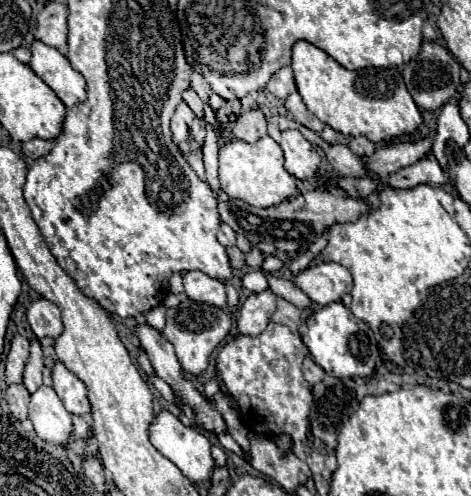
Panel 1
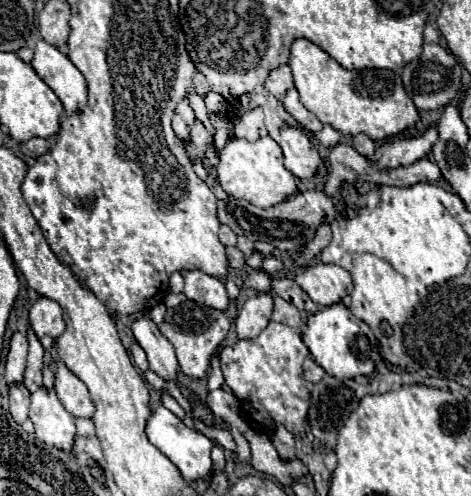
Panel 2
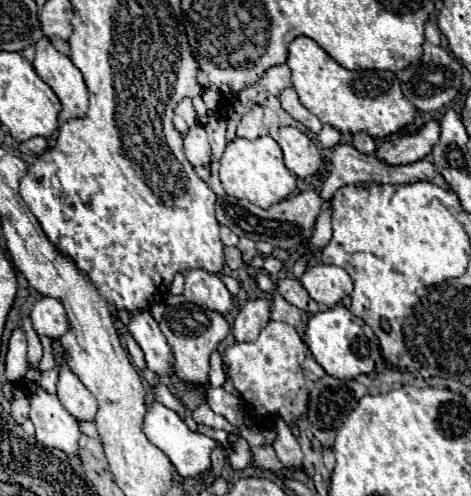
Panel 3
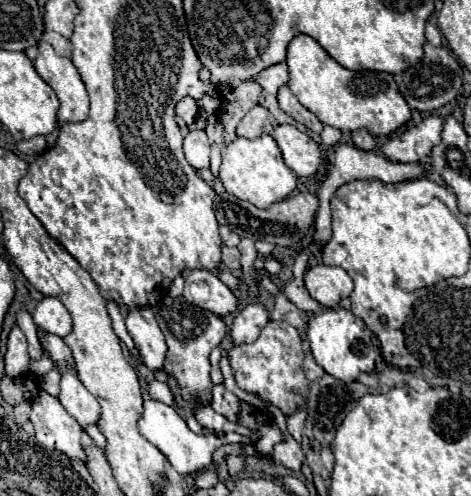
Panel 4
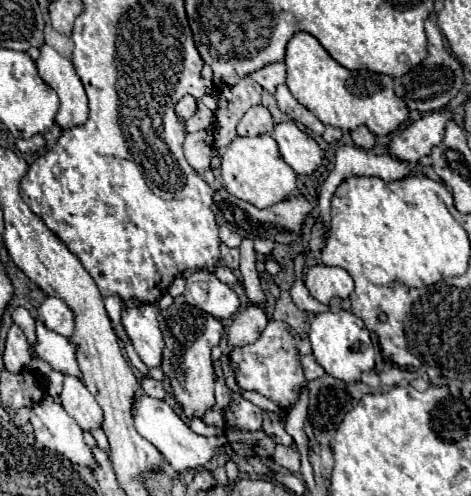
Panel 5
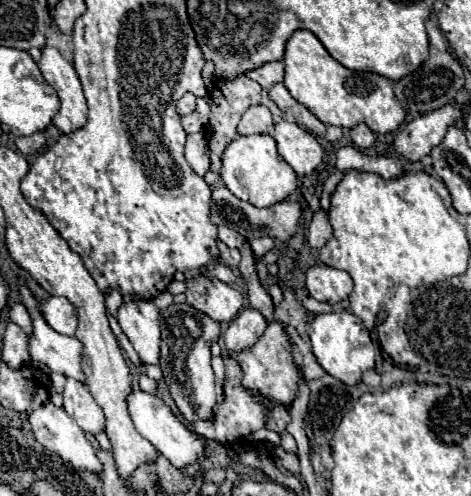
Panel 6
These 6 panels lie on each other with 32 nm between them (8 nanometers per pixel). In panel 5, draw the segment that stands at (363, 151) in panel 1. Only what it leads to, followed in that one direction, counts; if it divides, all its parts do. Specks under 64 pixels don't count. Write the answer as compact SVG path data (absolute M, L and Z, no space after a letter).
M366 126L356 128L354 132L350 132L350 136L352 136L352 140L354 140L354 144L356 144L358 148L362 148L362 150L374 148L374 134L372 134Z

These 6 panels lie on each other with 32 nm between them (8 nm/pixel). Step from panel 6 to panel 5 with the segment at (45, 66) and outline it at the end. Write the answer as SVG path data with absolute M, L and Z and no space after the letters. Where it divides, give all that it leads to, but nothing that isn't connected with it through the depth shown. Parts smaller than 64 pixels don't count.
M44 44L40 48L36 66L42 80L52 86L60 98L56 124L62 130L84 124L84 120L88 120L88 98L72 62L60 56L52 46Z

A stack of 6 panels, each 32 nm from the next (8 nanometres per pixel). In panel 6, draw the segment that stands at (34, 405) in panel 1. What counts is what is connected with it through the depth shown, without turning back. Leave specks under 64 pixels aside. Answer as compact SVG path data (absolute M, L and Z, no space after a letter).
M50 400L34 410L30 416L28 416L28 422L32 426L32 432L36 436L36 440L50 452L58 454L64 462L68 462L72 468L76 470L84 470L84 472L92 472L92 474L100 474L102 472L102 462L98 460L96 456L96 450L92 448L92 444L86 440L86 434L82 432L82 428L62 410L62 408L56 408Z

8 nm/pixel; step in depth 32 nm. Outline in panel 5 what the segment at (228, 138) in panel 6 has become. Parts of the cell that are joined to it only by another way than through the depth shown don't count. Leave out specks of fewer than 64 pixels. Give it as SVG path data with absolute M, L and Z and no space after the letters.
M240 78L238 84L220 84L216 86L216 100L218 106L214 110L214 126L216 130L216 140L214 140L214 150L222 152L234 138L236 138L236 126L240 118L246 114L248 108L260 104L260 94L262 88L256 84L252 78Z

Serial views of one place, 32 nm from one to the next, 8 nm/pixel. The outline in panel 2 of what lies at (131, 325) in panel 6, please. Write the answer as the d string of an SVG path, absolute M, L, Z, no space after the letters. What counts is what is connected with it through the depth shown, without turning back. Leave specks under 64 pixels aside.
M144 314L132 322L132 334L146 352L150 370L154 370L160 378L174 382L178 372L174 348L172 344L168 344L168 340L164 340L158 326Z

